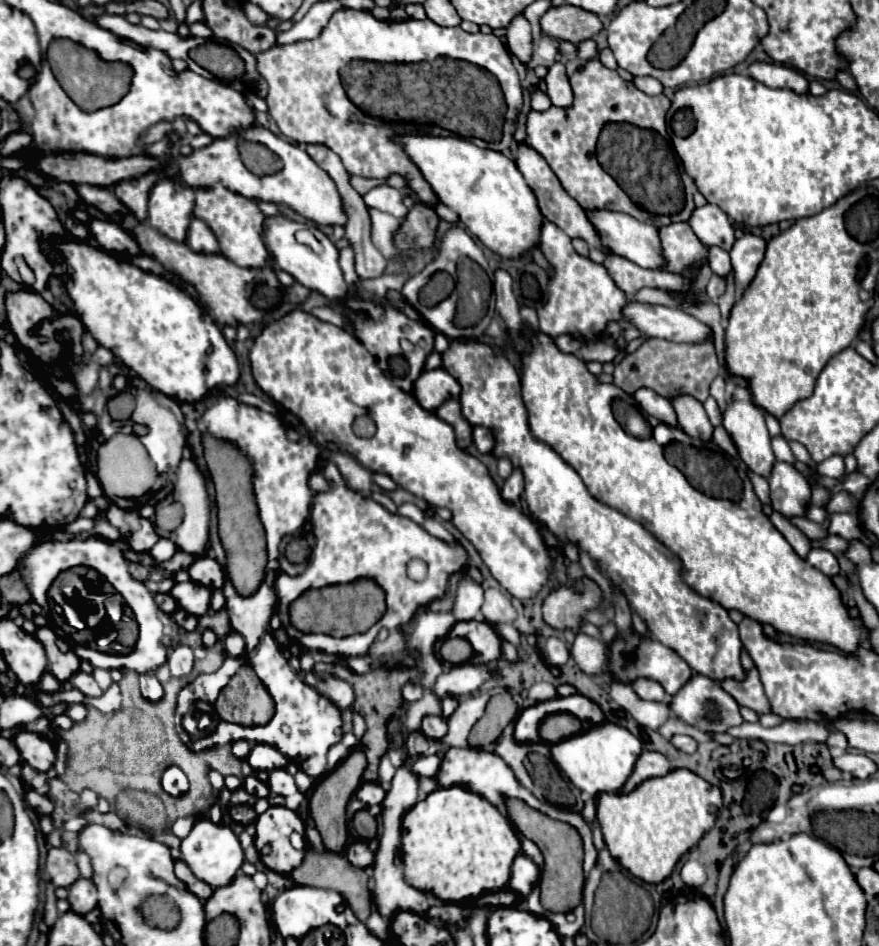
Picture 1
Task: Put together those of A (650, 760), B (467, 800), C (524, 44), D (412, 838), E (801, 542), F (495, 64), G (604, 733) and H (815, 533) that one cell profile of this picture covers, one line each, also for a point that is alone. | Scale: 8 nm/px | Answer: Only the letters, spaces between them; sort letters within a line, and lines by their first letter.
A
B D
C
E
F
G
H

